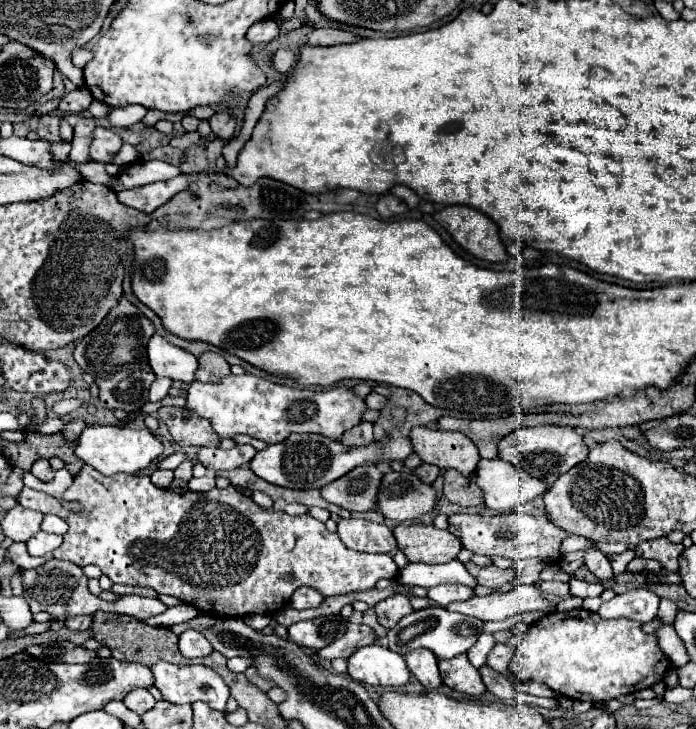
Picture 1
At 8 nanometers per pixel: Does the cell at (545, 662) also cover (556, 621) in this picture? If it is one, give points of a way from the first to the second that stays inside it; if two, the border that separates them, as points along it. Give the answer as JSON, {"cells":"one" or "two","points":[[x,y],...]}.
{"cells":"one","points":[[561,643]]}

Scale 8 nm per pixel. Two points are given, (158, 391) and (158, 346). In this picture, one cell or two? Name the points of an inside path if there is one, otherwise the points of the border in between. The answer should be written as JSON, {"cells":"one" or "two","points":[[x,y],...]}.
{"cells":"two","points":[[156,377],[167,377],[168,379],[174,381]]}

